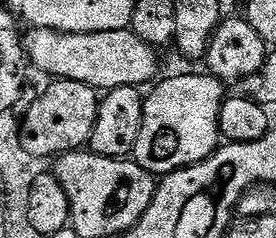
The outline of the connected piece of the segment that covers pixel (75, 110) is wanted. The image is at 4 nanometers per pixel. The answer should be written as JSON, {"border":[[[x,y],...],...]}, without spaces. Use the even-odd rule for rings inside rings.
{"border":[[[58,81],[54,90],[46,92],[29,106],[20,123],[21,149],[30,159],[49,158],[76,151],[89,141],[97,120],[98,91],[78,82]]]}

